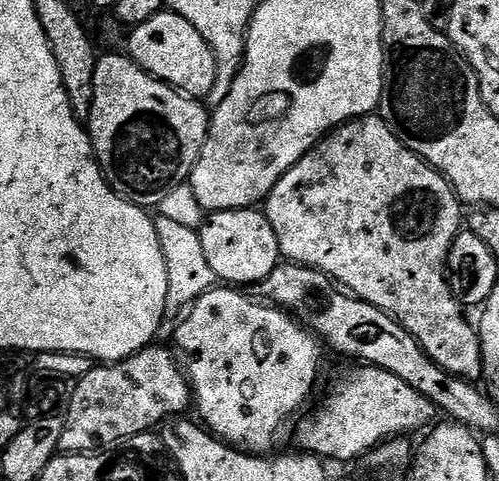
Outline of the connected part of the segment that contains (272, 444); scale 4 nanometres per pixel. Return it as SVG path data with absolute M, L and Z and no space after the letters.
M212 288L202 294L186 311L184 322L176 328L175 342L179 345L178 353L184 359L191 358L185 362L185 373L202 425L216 438L244 454L267 456L278 451L278 446L289 438L291 417L310 400L319 365L323 362L324 347L320 339L288 311L262 301L254 302L243 294L246 293L235 288Z

